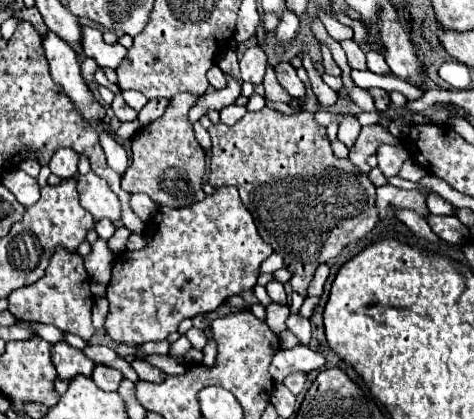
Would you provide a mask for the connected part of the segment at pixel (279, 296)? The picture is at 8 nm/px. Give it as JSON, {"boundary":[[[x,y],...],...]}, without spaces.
{"boundary":[[[270,281],[270,283],[266,285],[266,291],[268,291],[268,295],[270,295],[270,299],[272,299],[274,303],[286,305],[286,291],[284,291],[284,285],[282,285],[282,283]]]}

